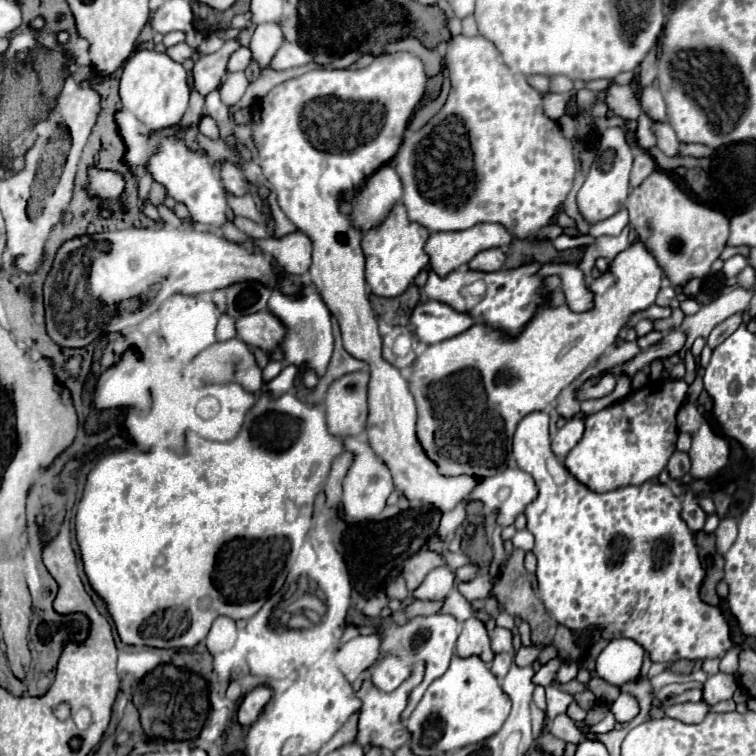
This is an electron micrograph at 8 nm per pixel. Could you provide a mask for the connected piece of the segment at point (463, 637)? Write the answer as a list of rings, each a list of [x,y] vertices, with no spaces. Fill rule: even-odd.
[[[472,616],[464,622],[462,634],[458,638],[458,656],[460,658],[480,656],[486,664],[490,664],[494,660],[494,652],[490,648],[490,638],[484,628],[484,622],[478,620],[476,616]]]

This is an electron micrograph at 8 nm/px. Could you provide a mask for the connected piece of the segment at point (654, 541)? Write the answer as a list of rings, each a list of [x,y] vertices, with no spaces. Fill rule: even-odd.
[[[530,412],[528,416],[524,416],[524,420],[520,420],[514,440],[512,440],[512,452],[514,458],[518,462],[518,468],[528,472],[538,486],[538,496],[536,500],[532,500],[532,504],[528,504],[528,508],[524,510],[526,518],[528,518],[528,530],[534,534],[536,544],[534,544],[534,554],[538,558],[538,568],[536,568],[536,578],[538,578],[538,592],[542,596],[542,602],[546,606],[546,610],[550,612],[550,616],[564,624],[570,630],[582,630],[588,626],[600,626],[602,628],[602,638],[632,638],[636,640],[652,658],[652,662],[676,662],[676,660],[706,660],[706,658],[722,658],[730,648],[734,648],[734,642],[730,638],[730,624],[724,616],[724,610],[720,606],[712,606],[712,604],[704,604],[704,600],[700,600],[700,584],[704,584],[704,568],[698,556],[698,546],[694,540],[692,530],[688,528],[688,524],[682,520],[682,506],[678,502],[678,498],[672,494],[672,490],[666,484],[660,482],[644,482],[640,486],[622,486],[604,494],[592,492],[588,490],[582,482],[578,482],[572,476],[572,482],[566,482],[564,486],[554,484],[554,478],[550,476],[548,468],[546,468],[546,460],[554,456],[552,448],[550,448],[550,432],[548,432],[548,414],[546,412]]]

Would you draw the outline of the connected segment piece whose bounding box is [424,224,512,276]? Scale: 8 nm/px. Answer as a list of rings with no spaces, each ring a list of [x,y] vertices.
[[[478,224],[460,232],[436,232],[426,242],[426,254],[430,256],[430,266],[438,276],[448,276],[450,272],[466,266],[476,252],[484,248],[506,248],[512,236],[502,224]]]

